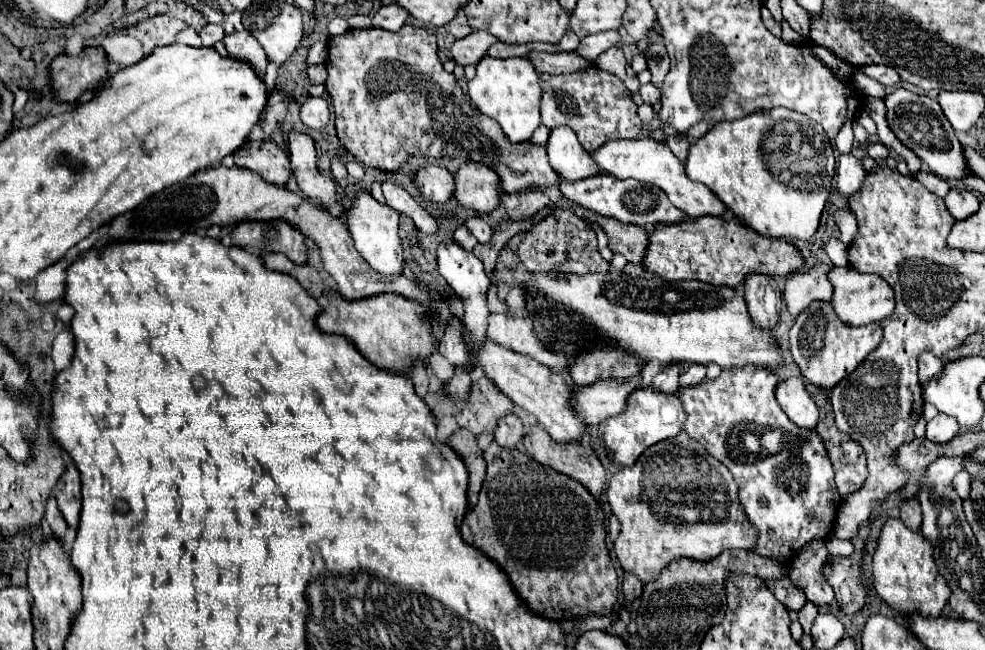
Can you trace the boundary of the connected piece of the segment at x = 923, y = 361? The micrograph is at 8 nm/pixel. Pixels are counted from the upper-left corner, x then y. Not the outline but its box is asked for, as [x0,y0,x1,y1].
[918,352,944,384]

